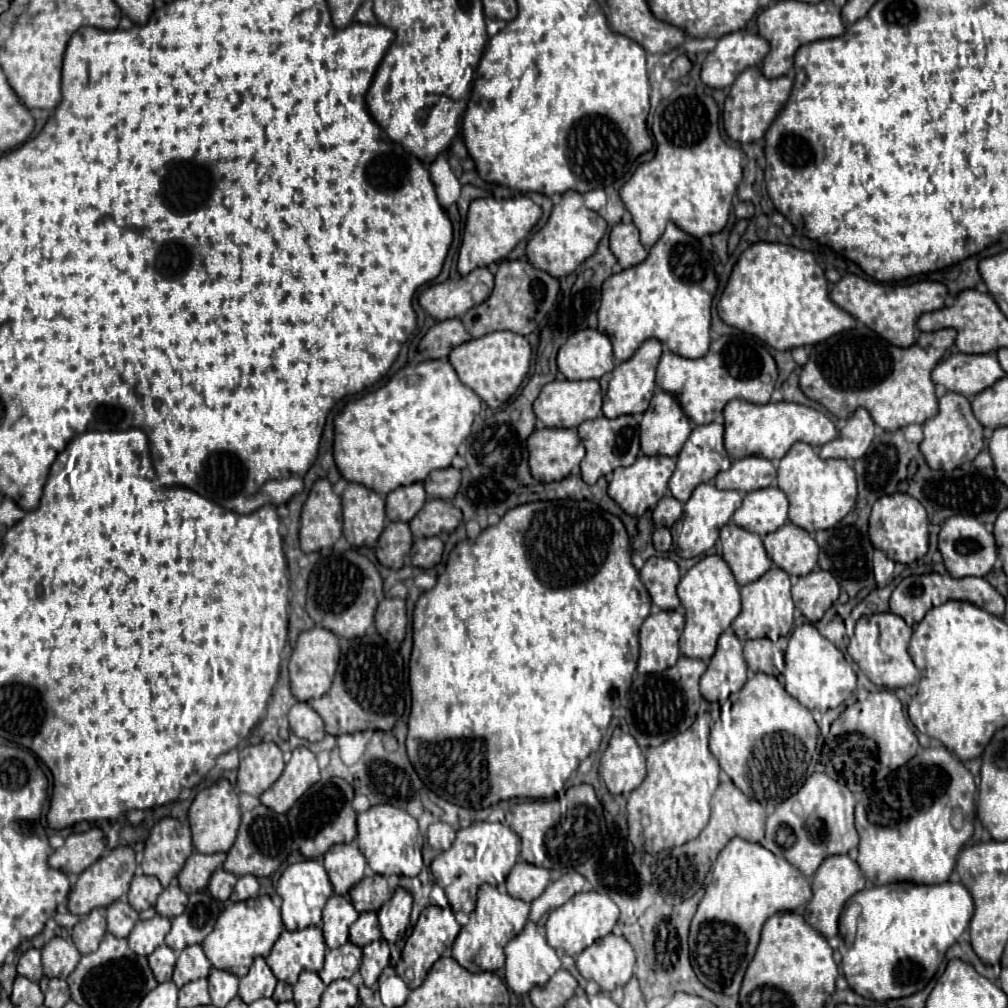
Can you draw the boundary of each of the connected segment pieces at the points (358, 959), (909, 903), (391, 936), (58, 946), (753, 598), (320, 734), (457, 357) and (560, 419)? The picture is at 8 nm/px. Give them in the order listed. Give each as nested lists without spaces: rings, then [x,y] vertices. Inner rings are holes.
[[[346,943],[338,949],[328,949],[324,969],[320,971],[320,979],[324,981],[324,985],[330,985],[332,981],[338,979],[350,979],[354,971],[358,971],[360,963],[362,963],[362,949],[356,947],[354,943]]]
[[[890,883],[882,887],[870,887],[858,891],[852,897],[854,903],[862,907],[858,917],[856,939],[850,947],[842,947],[842,971],[844,977],[858,995],[872,997],[876,1001],[900,999],[914,995],[926,987],[926,983],[934,977],[944,953],[968,927],[974,903],[968,889],[962,883],[940,883],[940,885],[914,885],[914,883]]]
[[[398,887],[388,903],[378,911],[378,925],[382,931],[382,937],[388,943],[396,943],[400,937],[404,937],[408,923],[410,923],[410,909],[412,909],[412,897],[406,889]]]
[[[54,937],[42,947],[42,965],[44,965],[44,975],[46,977],[58,977],[66,979],[78,965],[80,961],[80,951],[74,947],[74,943]]]
[[[770,567],[758,581],[748,583],[740,589],[742,611],[732,621],[732,631],[740,641],[768,637],[776,641],[782,635],[788,635],[794,623],[794,603],[790,595],[790,577],[780,567]]]
[[[296,703],[288,711],[288,721],[290,721],[290,729],[294,731],[294,735],[302,739],[322,741],[326,735],[320,715],[312,707],[308,707],[308,703]]]
[[[494,331],[478,339],[470,339],[460,347],[454,347],[448,359],[456,369],[460,381],[470,387],[488,407],[496,409],[504,405],[520,387],[530,369],[530,355],[532,351],[526,337],[514,331]]]
[[[552,381],[542,387],[538,399],[534,401],[534,415],[546,427],[566,427],[576,429],[586,419],[596,419],[602,415],[602,393],[598,381]]]

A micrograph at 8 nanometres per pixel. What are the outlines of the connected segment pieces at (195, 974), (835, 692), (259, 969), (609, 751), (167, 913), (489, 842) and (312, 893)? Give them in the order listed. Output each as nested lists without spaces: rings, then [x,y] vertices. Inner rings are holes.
[[[190,945],[186,949],[180,951],[178,955],[178,961],[176,961],[176,971],[172,975],[172,981],[182,987],[194,979],[200,979],[200,977],[208,977],[212,965],[210,961],[206,959],[204,951],[200,945]]]
[[[810,623],[798,625],[792,631],[788,649],[784,653],[784,663],[786,669],[777,677],[778,681],[796,701],[800,701],[810,711],[812,709],[828,711],[838,707],[856,687],[856,673],[846,663],[844,653],[826,637],[822,637],[818,629]]]
[[[258,957],[248,975],[240,979],[240,989],[238,989],[238,997],[244,1001],[244,1003],[252,1003],[260,997],[272,997],[274,993],[274,987],[276,987],[276,977],[274,973],[270,971],[270,967],[266,965],[266,961],[262,957]]]
[[[614,729],[612,739],[600,759],[600,777],[612,795],[628,795],[646,775],[646,757],[632,735]]]
[[[172,885],[172,887],[168,887],[168,889],[158,897],[158,903],[156,903],[154,909],[156,909],[156,913],[162,915],[162,917],[174,919],[174,917],[178,917],[180,913],[184,913],[186,903],[188,903],[188,895],[186,895],[178,885]]]
[[[482,821],[466,829],[460,829],[456,833],[452,847],[434,859],[430,869],[436,883],[444,889],[452,911],[472,913],[476,907],[478,887],[482,883],[490,883],[490,885],[504,883],[506,875],[510,873],[510,869],[518,859],[518,853],[520,853],[520,839],[510,827],[502,823]]]
[[[306,859],[306,861],[300,861],[300,863],[286,867],[286,871],[278,879],[276,891],[282,899],[282,921],[288,931],[306,929],[310,925],[320,925],[322,907],[328,901],[328,897],[334,893],[330,879],[324,871],[324,865],[316,859]]]

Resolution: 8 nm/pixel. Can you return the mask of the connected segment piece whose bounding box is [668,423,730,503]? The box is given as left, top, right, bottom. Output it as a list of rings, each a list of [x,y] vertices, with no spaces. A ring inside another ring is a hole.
[[[708,423],[708,425],[700,425],[700,427],[696,425],[692,429],[688,441],[684,443],[682,451],[678,453],[676,469],[668,481],[668,489],[674,499],[678,499],[680,503],[686,503],[696,485],[712,481],[720,471],[724,471],[728,467],[730,467],[730,457],[724,447],[724,426],[720,423]]]

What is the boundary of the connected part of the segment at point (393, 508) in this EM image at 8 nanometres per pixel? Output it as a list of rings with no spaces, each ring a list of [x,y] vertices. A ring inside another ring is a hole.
[[[422,483],[398,487],[398,489],[390,491],[386,497],[386,517],[390,521],[408,523],[416,515],[416,511],[420,511],[424,501],[426,501],[426,491],[424,491]]]

